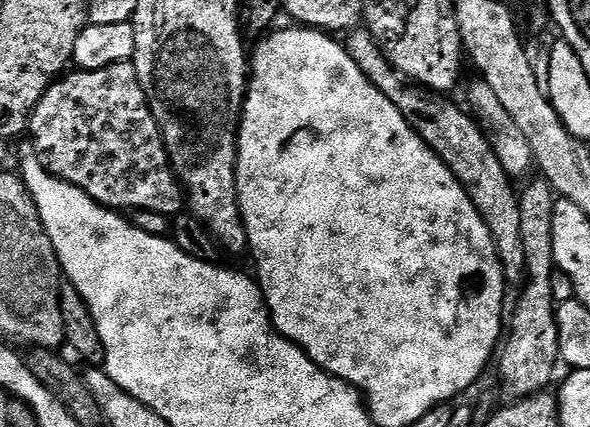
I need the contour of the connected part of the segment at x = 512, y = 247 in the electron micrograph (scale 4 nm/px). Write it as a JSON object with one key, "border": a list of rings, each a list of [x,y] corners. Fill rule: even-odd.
{"border":[[[354,29],[346,38],[349,39],[344,39],[343,45],[349,51],[351,60],[355,60],[359,72],[363,72],[363,76],[367,76],[367,80],[371,80],[371,84],[375,84],[375,88],[379,88],[379,92],[383,92],[383,96],[387,96],[387,100],[391,100],[391,104],[399,108],[409,127],[436,152],[439,160],[443,160],[443,164],[447,164],[449,171],[459,180],[471,204],[475,204],[479,216],[483,216],[487,232],[491,232],[491,240],[495,244],[495,252],[499,256],[506,283],[510,287],[520,287],[526,280],[526,273],[522,231],[519,225],[519,190],[511,181],[503,164],[499,164],[499,156],[493,151],[492,142],[478,126],[476,118],[464,109],[461,111],[455,103],[448,102],[445,99],[448,97],[437,92],[424,94],[416,85],[402,78],[386,60],[384,52],[368,29]]]}

